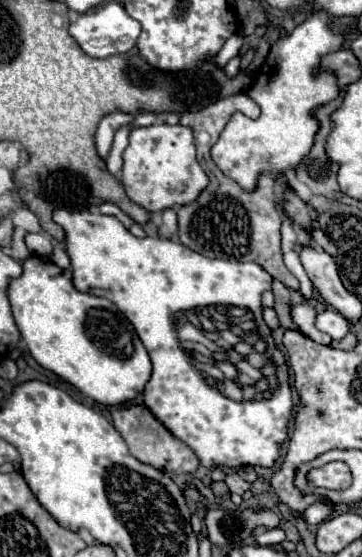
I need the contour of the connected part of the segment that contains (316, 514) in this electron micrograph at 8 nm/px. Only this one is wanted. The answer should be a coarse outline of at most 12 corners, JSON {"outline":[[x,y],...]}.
{"outline":[[315,503],[303,513],[311,525],[321,521],[333,511],[333,505]]}

